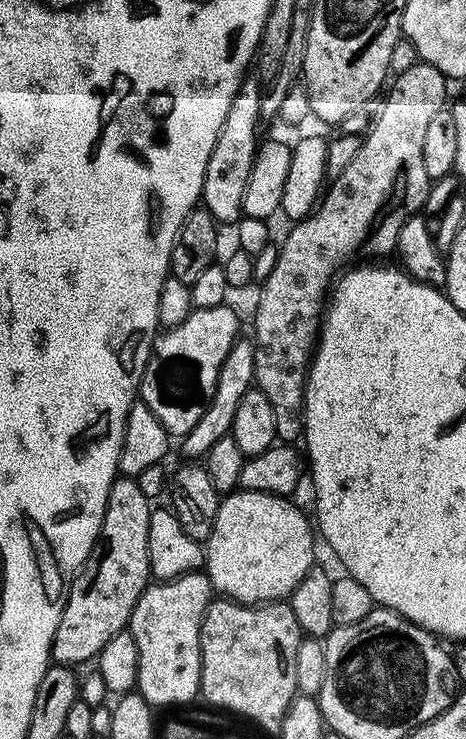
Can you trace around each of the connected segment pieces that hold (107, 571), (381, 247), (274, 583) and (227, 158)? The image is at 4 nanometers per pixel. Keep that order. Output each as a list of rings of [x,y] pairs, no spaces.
[[[117,475],[106,498],[100,537],[68,585],[62,618],[54,630],[51,659],[60,666],[95,661],[114,634],[129,627],[134,606],[150,583],[150,518],[153,505],[142,494],[139,479]]]
[[[418,62],[410,66],[410,70],[395,73],[391,84],[387,89],[388,97],[385,98],[368,137],[365,135],[361,139],[358,154],[354,154],[354,162],[350,162],[350,166],[346,166],[346,170],[342,170],[342,174],[327,185],[312,215],[307,220],[293,223],[289,227],[292,229],[289,230],[288,237],[279,241],[279,254],[277,262],[274,263],[274,270],[258,288],[260,297],[256,300],[256,313],[252,316],[250,333],[256,346],[254,384],[262,390],[262,394],[266,394],[266,398],[270,398],[270,406],[274,406],[276,415],[276,435],[284,442],[292,442],[292,439],[295,436],[297,439],[302,432],[304,382],[308,379],[308,365],[312,363],[314,349],[318,343],[322,309],[326,304],[330,281],[345,267],[343,264],[355,256],[384,256],[387,252],[395,253],[398,230],[402,230],[407,220],[417,215],[427,202],[430,181],[426,166],[422,166],[422,141],[434,114],[445,111],[444,99],[448,96],[450,81],[434,66]]]
[[[237,490],[231,494],[225,495],[223,499],[221,499],[218,518],[214,522],[212,537],[206,541],[206,575],[209,582],[212,583],[213,589],[215,589],[221,597],[235,600],[238,604],[280,602],[285,598],[291,597],[292,592],[298,586],[298,582],[302,582],[302,578],[306,578],[308,571],[314,567],[314,560],[312,560],[312,532],[314,536],[314,528],[310,520],[310,525],[308,525],[307,518],[291,504],[292,502],[291,499],[282,496],[271,496],[265,492],[246,492],[243,490]]]
[[[245,78],[240,83],[238,94],[234,94],[234,102],[230,102],[230,111],[226,113],[226,122],[222,122],[222,130],[218,130],[218,142],[214,142],[214,150],[210,150],[210,162],[206,162],[206,178],[202,182],[200,199],[202,207],[211,214],[213,220],[221,225],[231,225],[242,215],[242,194],[246,194],[246,178],[250,178],[250,169],[254,167],[254,158],[258,147],[256,131],[262,125],[260,115],[260,98],[262,84],[259,79]]]

